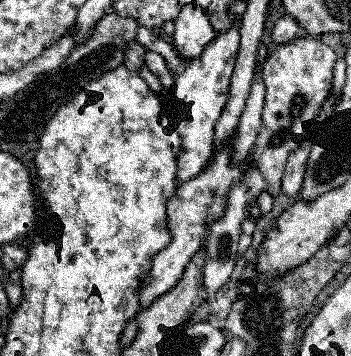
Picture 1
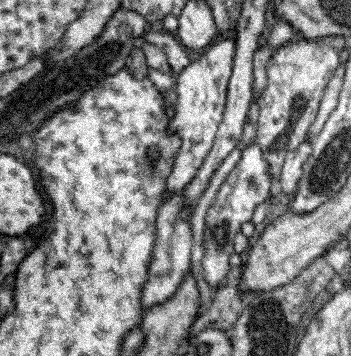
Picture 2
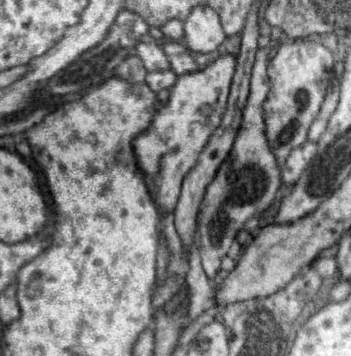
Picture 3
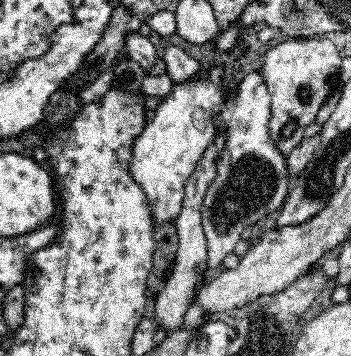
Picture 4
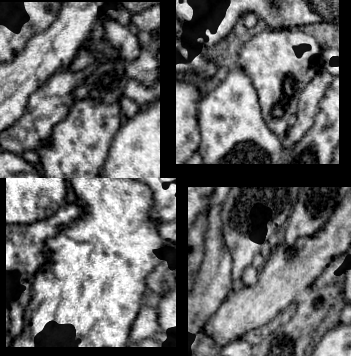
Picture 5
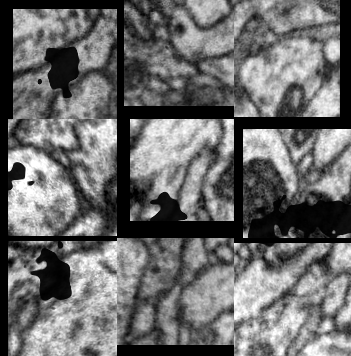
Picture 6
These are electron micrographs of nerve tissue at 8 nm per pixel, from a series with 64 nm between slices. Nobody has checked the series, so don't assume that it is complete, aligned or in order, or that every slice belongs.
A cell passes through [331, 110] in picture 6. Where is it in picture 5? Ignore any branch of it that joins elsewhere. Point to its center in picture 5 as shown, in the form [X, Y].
[313, 93]

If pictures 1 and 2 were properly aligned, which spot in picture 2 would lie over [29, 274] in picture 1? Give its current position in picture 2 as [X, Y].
[25, 272]

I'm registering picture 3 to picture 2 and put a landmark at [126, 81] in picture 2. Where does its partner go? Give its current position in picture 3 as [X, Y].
[121, 80]

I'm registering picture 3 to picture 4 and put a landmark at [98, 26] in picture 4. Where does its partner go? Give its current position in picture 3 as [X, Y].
[102, 27]

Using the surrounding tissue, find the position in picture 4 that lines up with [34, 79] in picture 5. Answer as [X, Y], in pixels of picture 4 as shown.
[54, 78]

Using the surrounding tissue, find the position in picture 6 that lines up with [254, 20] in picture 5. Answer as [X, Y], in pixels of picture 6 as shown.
[261, 29]

